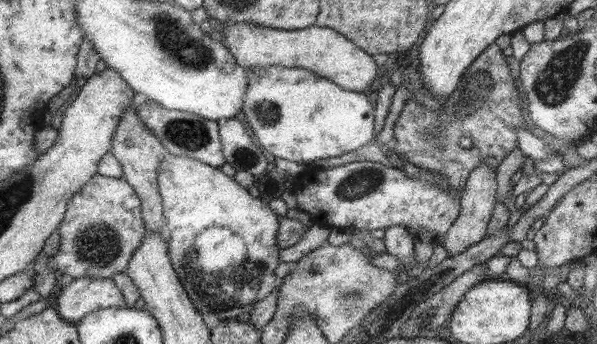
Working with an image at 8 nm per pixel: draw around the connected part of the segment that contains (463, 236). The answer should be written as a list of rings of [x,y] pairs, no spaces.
[[[486,164],[478,166],[470,172],[463,187],[460,198],[460,211],[458,218],[451,223],[449,230],[439,237],[440,243],[446,252],[446,258],[451,258],[460,254],[467,247],[477,244],[481,238],[485,237],[485,230],[489,224],[489,216],[495,204],[495,171],[491,170]]]

